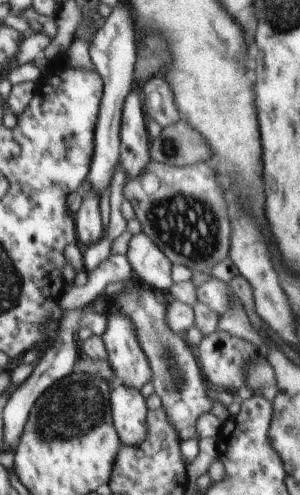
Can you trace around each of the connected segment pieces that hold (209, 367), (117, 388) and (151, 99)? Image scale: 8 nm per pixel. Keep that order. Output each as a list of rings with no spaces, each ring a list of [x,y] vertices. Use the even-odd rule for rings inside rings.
[[[216,330],[205,336],[198,345],[197,358],[205,380],[228,392],[241,389],[245,385],[244,366],[255,357],[248,354],[250,348],[246,339],[227,331]]]
[[[116,384],[111,389],[111,415],[122,445],[140,446],[148,434],[147,407],[139,390]]]
[[[152,78],[142,86],[144,90],[144,112],[160,126],[172,126],[180,120],[180,112],[176,108],[172,88],[164,78]]]

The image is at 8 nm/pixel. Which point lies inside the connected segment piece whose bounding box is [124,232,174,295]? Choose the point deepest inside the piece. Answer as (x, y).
(150, 266)

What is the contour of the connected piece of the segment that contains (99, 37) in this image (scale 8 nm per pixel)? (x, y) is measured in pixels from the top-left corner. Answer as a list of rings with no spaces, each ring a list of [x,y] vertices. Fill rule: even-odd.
[[[118,4],[112,10],[112,14],[100,23],[100,28],[88,45],[88,50],[97,73],[103,80],[103,95],[95,126],[93,157],[86,181],[100,195],[110,183],[115,167],[119,162],[122,109],[125,98],[134,86],[132,80],[134,78],[134,64],[136,64],[136,28],[134,28],[132,12],[126,4]]]

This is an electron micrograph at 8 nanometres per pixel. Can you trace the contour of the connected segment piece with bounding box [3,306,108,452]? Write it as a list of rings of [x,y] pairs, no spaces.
[[[91,306],[84,309],[64,309],[62,316],[57,336],[52,341],[52,348],[46,350],[46,353],[33,368],[32,374],[18,388],[13,390],[5,404],[3,410],[3,452],[15,452],[18,448],[31,408],[36,404],[36,400],[40,398],[40,395],[46,392],[55,382],[62,380],[72,372],[76,358],[81,355],[76,351],[76,342],[74,342],[78,331],[84,327],[90,328],[94,335],[101,337],[108,324],[107,315],[92,311]]]

